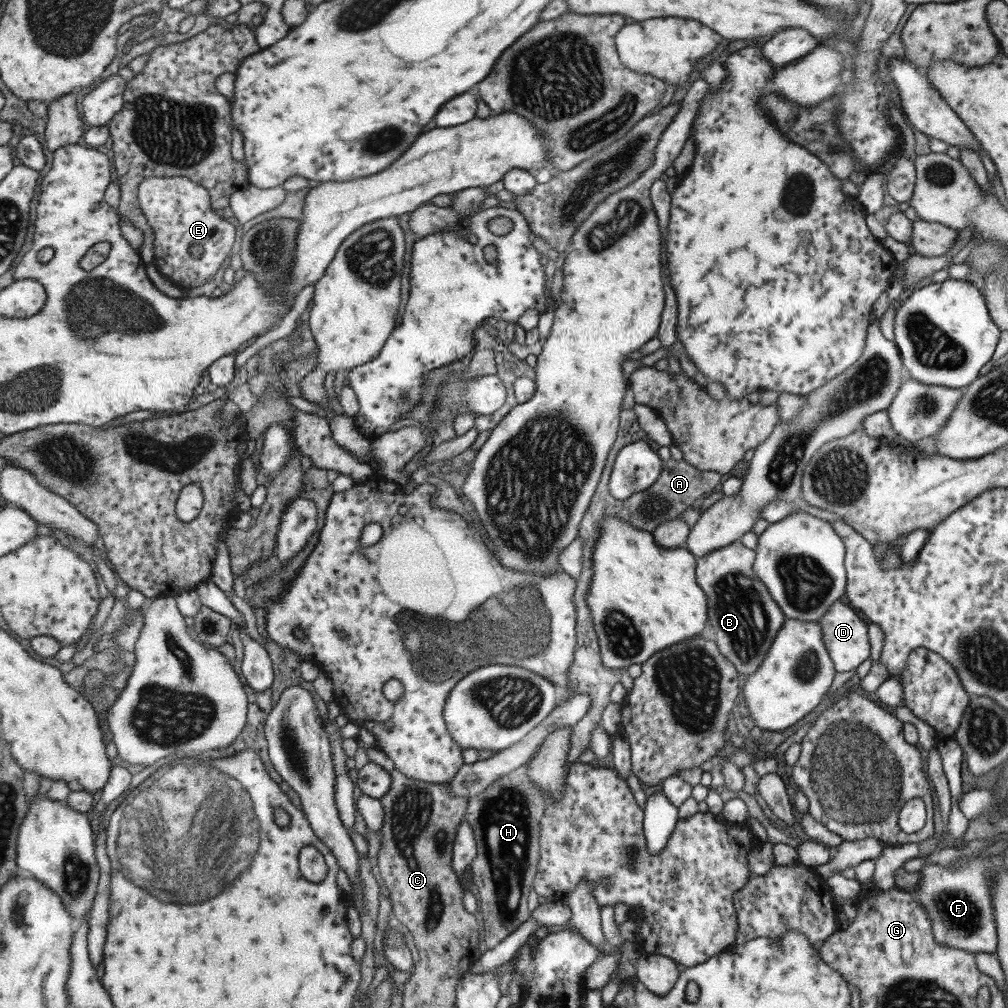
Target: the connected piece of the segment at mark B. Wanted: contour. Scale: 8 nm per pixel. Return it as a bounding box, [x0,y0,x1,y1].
[694,539,785,677]

